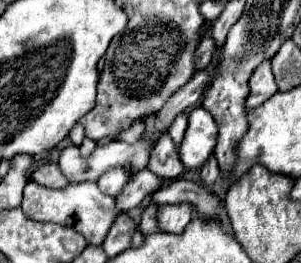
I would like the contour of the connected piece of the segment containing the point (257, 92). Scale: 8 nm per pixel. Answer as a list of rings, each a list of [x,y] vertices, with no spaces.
[[[263,61],[263,63],[253,71],[253,75],[251,75],[251,79],[249,79],[249,89],[251,89],[251,91],[249,91],[247,101],[245,101],[245,107],[247,107],[247,109],[255,109],[257,105],[261,105],[263,101],[267,101],[269,97],[273,97],[273,95],[279,91],[269,61]]]

